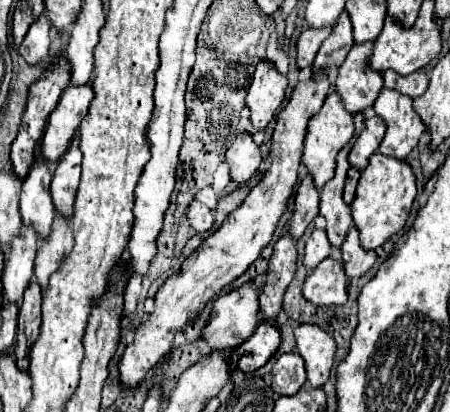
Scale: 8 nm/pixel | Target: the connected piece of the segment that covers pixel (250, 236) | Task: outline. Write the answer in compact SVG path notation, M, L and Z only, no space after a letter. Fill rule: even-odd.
M312 71L312 77L308 81L300 81L294 87L290 101L276 117L276 127L272 135L272 147L270 147L270 157L272 157L270 169L264 173L262 181L250 191L244 203L226 217L222 227L214 231L210 237L206 237L202 245L186 257L180 271L168 277L166 283L156 293L154 313L150 315L148 321L144 321L136 329L134 341L126 347L124 357L120 361L120 379L124 389L136 387L146 377L146 373L164 355L170 353L174 335L180 333L186 327L186 323L192 323L202 313L206 303L222 291L222 287L238 279L258 259L260 251L270 243L276 223L286 211L288 199L294 193L296 173L302 157L302 139L306 137L306 123L310 115L314 115L322 107L328 89L330 89L330 81L326 71L318 71L318 73Z

